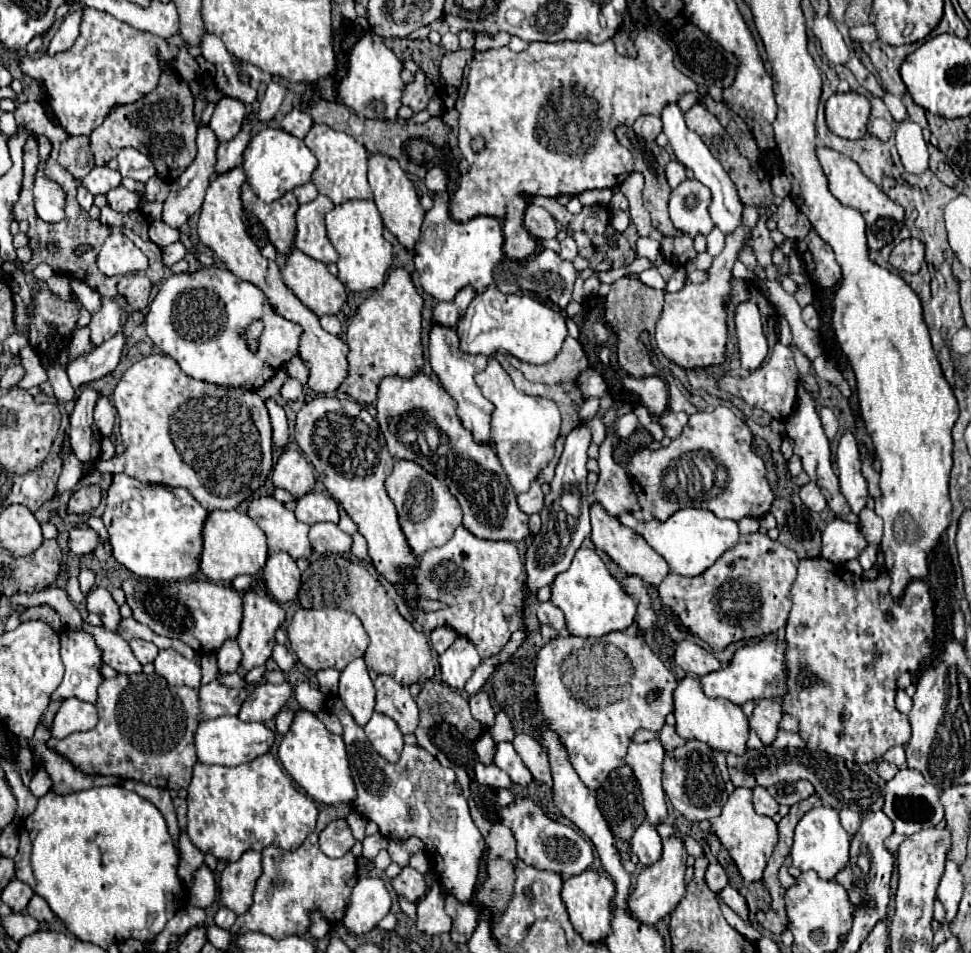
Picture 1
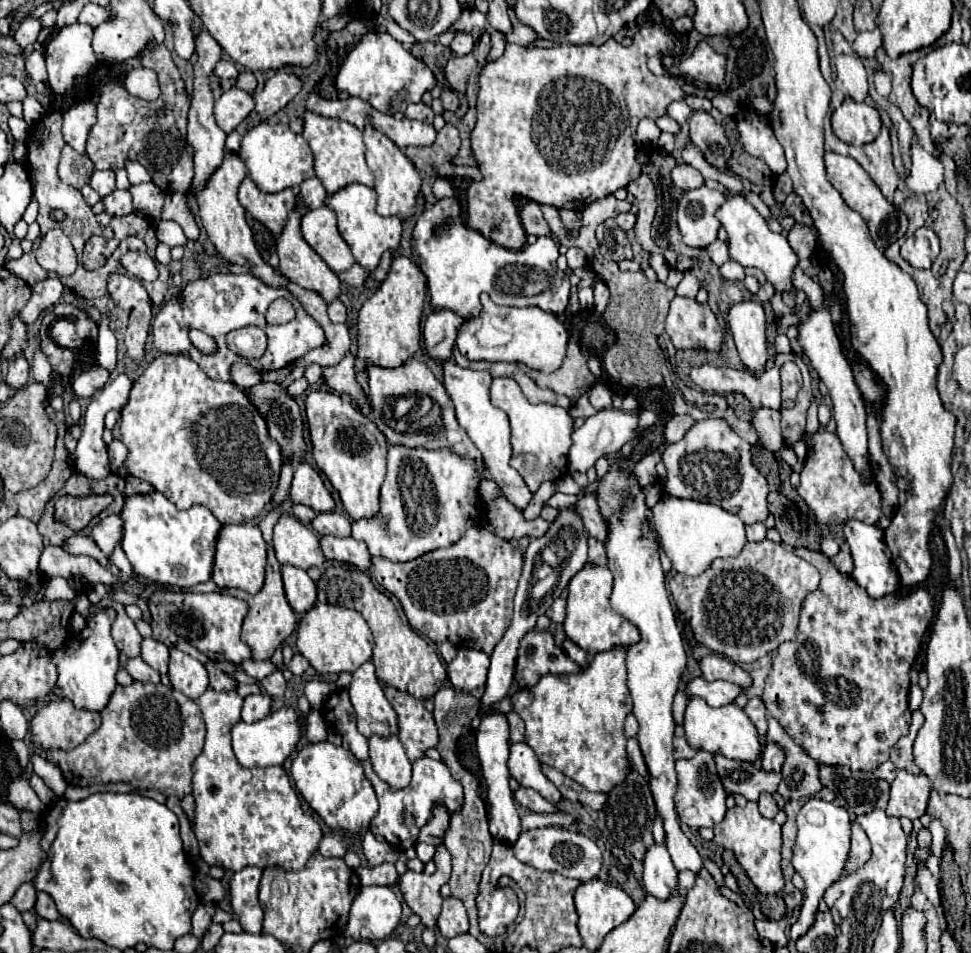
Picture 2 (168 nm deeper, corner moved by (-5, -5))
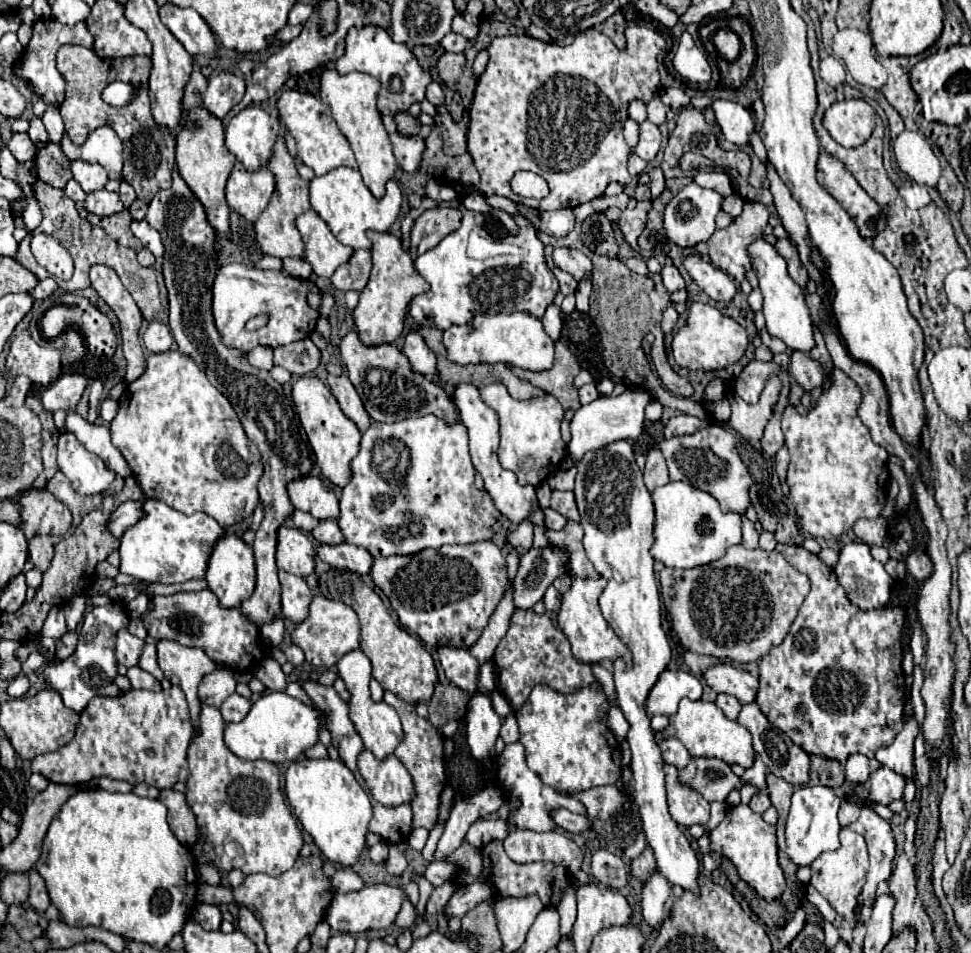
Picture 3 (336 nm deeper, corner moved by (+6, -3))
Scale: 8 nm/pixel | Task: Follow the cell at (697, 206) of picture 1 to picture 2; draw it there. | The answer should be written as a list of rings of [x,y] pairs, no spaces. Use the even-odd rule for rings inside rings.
[[[700,187],[684,193],[678,203],[678,229],[688,247],[706,249],[718,239],[720,221],[716,211],[726,201],[724,193],[710,187]]]

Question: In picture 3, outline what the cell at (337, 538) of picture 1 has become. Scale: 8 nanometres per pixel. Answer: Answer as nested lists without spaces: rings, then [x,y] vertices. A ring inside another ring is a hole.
[[[339,543],[339,545],[319,545],[317,555],[321,561],[333,565],[333,567],[343,567],[349,571],[355,571],[359,575],[367,575],[373,563],[373,557],[367,553],[367,549],[351,545],[351,543]]]

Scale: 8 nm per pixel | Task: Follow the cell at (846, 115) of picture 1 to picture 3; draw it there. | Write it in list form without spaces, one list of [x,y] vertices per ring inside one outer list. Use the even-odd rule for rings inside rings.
[[[847,99],[833,103],[823,117],[829,135],[843,147],[863,145],[875,127],[875,111],[863,99]]]

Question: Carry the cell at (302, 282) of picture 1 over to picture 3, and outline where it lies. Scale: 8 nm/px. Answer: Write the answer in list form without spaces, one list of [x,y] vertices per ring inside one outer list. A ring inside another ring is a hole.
[[[279,137],[275,149],[273,149],[273,159],[269,163],[269,169],[275,173],[277,179],[277,187],[275,193],[267,205],[267,209],[261,213],[261,217],[255,223],[255,235],[257,235],[257,243],[261,247],[261,251],[265,255],[273,255],[279,259],[305,259],[305,245],[301,241],[301,235],[295,227],[295,217],[303,211],[307,211],[309,205],[309,185],[299,177],[291,155],[285,149],[283,139]]]

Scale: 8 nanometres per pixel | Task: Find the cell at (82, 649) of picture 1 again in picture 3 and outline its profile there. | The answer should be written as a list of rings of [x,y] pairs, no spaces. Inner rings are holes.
[[[113,601],[113,603],[101,605],[101,607],[93,607],[89,613],[85,613],[81,635],[79,635],[73,655],[45,665],[45,669],[43,669],[45,683],[61,695],[63,703],[69,709],[81,713],[85,709],[85,705],[89,703],[89,699],[93,699],[95,695],[115,697],[119,693],[117,685],[113,683],[113,679],[117,675],[117,669],[115,669],[117,661],[115,661],[113,645],[115,645],[115,633],[119,629],[127,627],[127,623],[129,623],[129,615],[127,615],[123,603]]]

